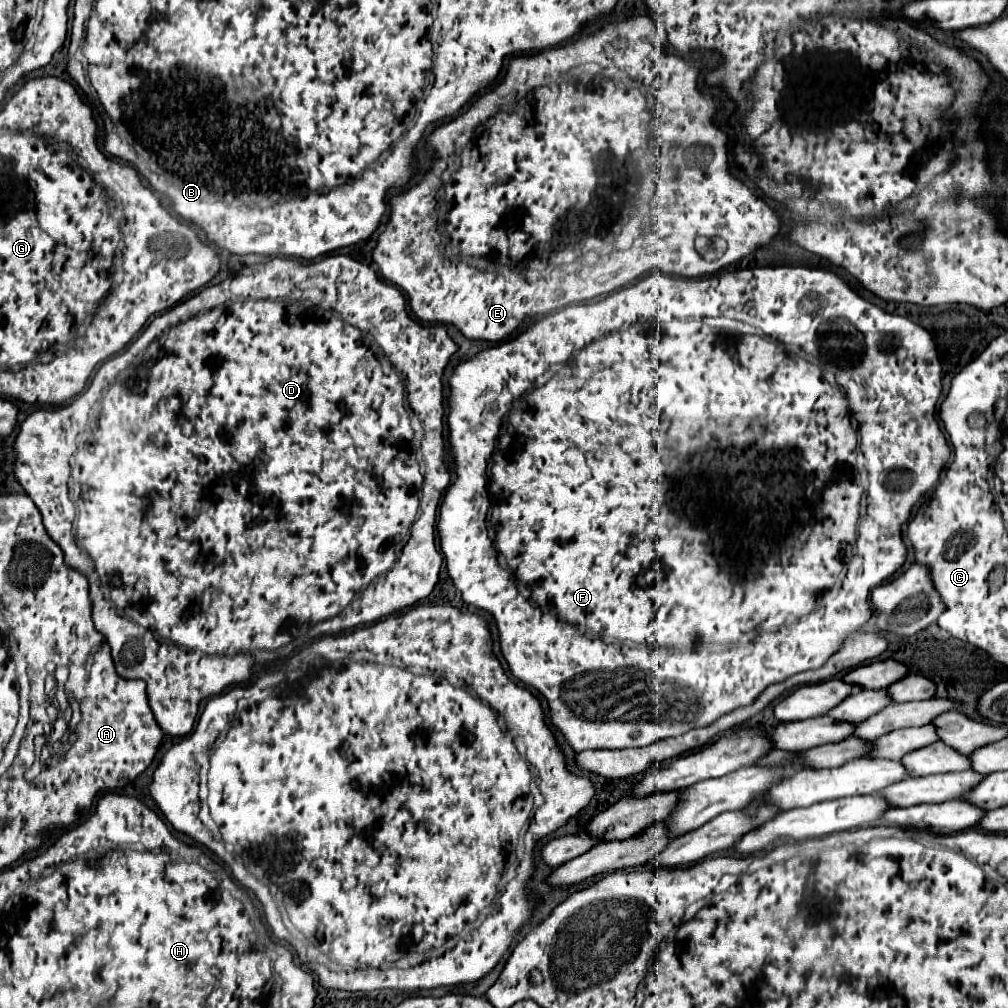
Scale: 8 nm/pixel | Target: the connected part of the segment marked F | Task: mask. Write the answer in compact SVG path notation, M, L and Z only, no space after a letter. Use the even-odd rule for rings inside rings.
M751 267L751 269L733 269L733 271L721 271L721 273L717 273L717 275L711 275L711 277L699 277L699 279L671 279L671 277L667 277L667 275L663 275L663 273L661 273L661 271L653 271L653 273L651 273L651 275L649 275L649 277L645 277L645 279L641 279L641 281L637 281L637 283L635 283L635 285L629 285L629 287L623 287L623 289L619 289L619 291L615 291L615 293L603 293L603 295L597 295L597 297L593 297L593 299L587 299L587 301L581 301L581 303L571 303L571 305L565 305L565 307L561 307L561 311L555 311L555 313L551 313L551 315L548 315L548 313L543 313L543 315L541 315L541 316L544 316L544 315L545 315L545 317L539 317L539 319L537 319L537 321L535 321L535 323L533 323L533 325L529 325L529 327L527 327L527 329L525 329L525 331L521 331L521 333L519 333L519 335L515 335L515 337L511 337L511 339L509 339L509 341L503 341L503 343L499 343L499 345L495 345L495 347L489 347L489 349L483 349L483 351L479 351L479 353L477 353L477 355L475 355L475 357L471 357L471 359L467 359L467 361L463 361L463 363L459 363L459 365L457 365L457 367L455 367L455 371L453 371L453 375L451 375L451 377L449 377L449 417L447 417L447 425L449 425L449 447L447 447L447 451L449 451L449 455L451 455L451 459L453 459L453 463L455 463L455 473L457 473L457 479L455 479L455 481L453 481L453 483L451 483L451 485L449 485L449 487L447 487L447 491L445 491L445 497L443 497L443 503L441 503L441 507L439 507L439 523L437 523L437 531L439 531L439 537L441 537L441 551L443 551L443 555L445 555L445 559L447 559L447 565L449 565L449 567L447 567L447 571L449 571L449 577L451 577L451 579L453 579L453 585L455 585L455 587L457 587L457 589L459 589L459 591L461 591L461 597L463 597L463 601L465 601L465 603L469 603L469 605L475 605L475 607L483 607L483 609L487 609L487 611L489 611L489 613L491 613L491 615L493 615L493 617L495 617L495 621L497 621L497 627L499 627L499 635L501 635L501 649L503 649L503 657L505 657L505 659L507 659L507 663L509 663L509 669L511 669L511 673L513 673L513 675L515 675L515 677L517 677L517 679L519 679L519 681L523 681L523 683L525 683L525 685L529 685L529 687L531 687L531 689L537 689L537 691L539 691L539 693L541 693L541 695L543 695L543 697L545 697L545 699L547 699L547 703L549 703L549 709L551 709L551 721L553 721L553 725L555 725L555 727L557 727L557 729L559 729L559 731L561 731L561 733L563 733L563 735L565 735L565 739L567 739L567 741L569 741L569 745L571 745L571 747L573 747L573 749L575 749L575 751L577 751L577 753L579 753L579 751L585 751L585 749L625 749L625 747L647 747L647 745L649 745L649 743L655 743L655 741L659 741L659 739L669 739L669 737L677 737L677 735L683 735L683 733L687 733L687 731L691 731L691 729L699 729L699 727L709 727L709 725L711 725L711 723L715 723L715 721L717 721L717 719L719 719L719 717L723 717L723 715L727 715L727 713L731 713L731 711L735 711L735 709L739 709L739 707L745 707L745 705L751 705L751 703L753 703L753 699L757 699L757 695L761 695L761 693L763 693L763 691L765 691L765 689L767 689L767 687L769 687L769 685L773 685L773 683L781 683L781 681L785 681L785 679L789 679L789 677L793 677L793 675L797 675L797 673L801 673L801 671L809 671L809 669L819 669L819 667L823 667L823 665L825 665L825 663L827 663L827 661L829 661L829 657L831 657L831 655L835 655L835 653L837 653L837 651L839 651L839 649L841 649L841 645L843 645L843 641L845 641L845 639L847 639L847 637L849 637L849 635L851 635L851 633L855 633L855 631L857 631L857 629L861 629L861 625L865 625L865 623L867 623L867 621L869 621L869 619L871 619L871 617L873 617L873 613L875 613L875 609L873 609L873 605L871 605L871 591L873 591L873 589L875 589L875 587L877 587L877 585L881 585L881 583L883 583L883 581L885 581L885 579L889 579L889 577L891 577L891 575L893 575L893 573L895 573L895 571L897 571L897 569L901 569L901 567L903 567L903 563L905 563L905 561L907 561L907 545L905 545L905 543L903 543L903 537L901 537L901 525L903 525L903 523L907 523L907 521L909 521L909 517L911 517L911 509L913 509L913 505L915 505L915 503L917 503L917 501L919 501L919 499L921 499L921 497L923 497L923 495L925 495L925 493L927 493L927 491L929 491L929 489L931 489L931 487L933 487L933 485L935 485L935 483L937 483L937 479L939 479L939 475L941 475L941 471L943 471L943 467L945 467L945 463L947 463L947 459L949 459L949 453L951 453L951 451L949 451L949 445L947 445L947 439L945 439L945 435L943 435L943 433L941 433L941 429L939 429L939 425L937 425L937 421L935 421L935 403L937 403L937 399L939 399L939 395L941 395L941 379L939 379L939 371L941 371L941 363L939 363L939 355L937 355L937 349L935 349L935 343L933 343L933 339L931 339L931 335L929 335L929 331L927 331L927 329L923 329L923 327L919 327L919 325L915 325L915 323L913 323L913 321L909 321L909 319L907 319L907 317L899 317L899 315L891 315L891 313L885 313L885 311L883 311L883 309L879 309L879 307L877 307L877 305L873 305L873 303L869 303L869 301L865 301L865 299L861 299L861 297L859 297L859 295L857 295L857 293L855 293L855 291L851 291L851 289L849 289L849 285L847 285L847 283L845 283L845 281L843 281L843 279L839 279L839 277L837 277L837 275L836 275L836 274L835 274L835 273L834 273L834 272L833 272L833 273L832 273L832 271L830 271L830 270L823 270L823 269L819 269L819 268L817 268L817 269L815 269L815 270L811 270L811 269L815 269L815 268L809 268L809 267ZM697 315L717 315L717 317L719 317L719 315L733 315L733 319L739 319L739 321L743 321L743 323L749 323L749 325L753 325L753 327L757 327L757 329L761 329L761 331L763 331L763 333L765 333L765 335L767 335L767 337L771 337L771 339L765 339L765 337L761 337L761 335L741 335L741 333L739 333L739 335L727 335L727 333L721 333L721 331L717 331L717 329L711 329L711 327L707 327L707 325L703 325L703 323L697 323L697 321L673 321L673 323L667 323L667 321L671 321L671 319L697 319ZM605 333L609 333L609 334L608 334L608 335L606 335L606 336L604 336L604 337L603 337L603 339L602 339L602 340L599 340L599 341L595 341L595 342L604 342L604 347L598 347L598 346L595 346L595 345L596 345L596 343L592 343L592 344L590 344L590 345L587 345L587 347L585 347L585 343L589 343L589 341L593 341L593 339L599 339L599 337L601 337L601 335L605 335ZM783 343L791 343L791 345L797 345L797 347L801 347L801 349L803 349L803 351L809 351L809 353L811 353L811 355L815 355L815 353L817 353L817 349L818 349L818 345L821 345L821 343L823 343L823 345L821 345L821 347L823 347L823 353L825 353L825 355L817 355L817 357L811 357L811 355L797 355L797 353L795 353L795 351L797 351L797 349L793 349L793 347L785 347L785 345L783 345ZM553 363L561 363L561 365L559 365L559 369L557 369L557 371L555 371L555 373L553 373L553 375L551 375L551 377L549 377L549 379L547 379L547 381L545 381L545 383L543 383L543 385L541 385L541 387L535 387L535 381L537 381L537 379L543 379L543 375L545 375L545 373L547 373L547 371L549 371L549 369L551 369L551 365L553 365ZM821 363L827 363L827 367L829 367L829 365L835 365L835 367L829 367L829 369L833 369L833 375L835 375L835 379L837 379L837 381L839 381L839 379L841 379L841 369L843 369L843 365L845 365L845 367L849 367L849 363L851 363L851 365L853 365L853 367L857 367L857 373L853 373L853 383L857 383L857 385L863 385L863 389L861 389L861 391L859 391L859 397L865 397L865 437L863 437L863 441L861 441L861 449L863 449L863 453L865 453L865 459L867 459L867 471L869 471L869 481L871 481L871 487L869 487L869 489L867 489L867 495L865 495L865 499L863 499L863 493L865 493L865 487L863 487L863 483L861 483L861 477L857 477L857 433L855 433L855 429L853 429L853 427L851 427L851 411L849 411L849 403L847 403L847 401L849 401L849 399L847 399L847 393L845 393L845 389L841 389L841 387L835 387L835 385L833 385L833 387L831 387L831 383L829 383L829 381L827 381L827 379L825 379L825 375L823 375L823 365L821 365ZM525 387L535 387L535 389L531 389L531 393L529 393L529 395L527 395L527 397L525 397L525 435L517 435L517 427L513 427L513 423L509 423L509 413L507 413L507 417L505 417L505 419L503 419L503 415L505 415L505 411L509 411L509 403L513 403L513 399L517 399L517 395L525 395ZM485 483L489 483L489 495L491 495L491 513L489 513L489 527L491 527L491 529L493 529L493 531L495 531L495 535L493 535L493 543L495 543L495 549L497 549L497 551L499 551L499 553L501 553L501 555L503 555L503 557L505 557L505 561L507 561L507 569L509 569L509 571L501 571L501 567L499 567L499 563L497 563L497 555L493 555L493 543L489 543L489 535L487 535L487 531L485 531L485 515L487 515L487 509L489 509L489 495L485 495ZM513 577L515 577L515 579L517 579L517 581L519 581L519 585L523 585L523 587L527 587L527 589L529 589L529 591L531 591L531 595L529 595L529 599L527 599L527 598L525 598L525 597L524 597L524 596L522 596L522 595L521 595L521 594L520 594L520 592L519 592L519 589L518 589L518 585L517 585L517 583L516 583L516 582L515 582L515 580L514 580L514 578L513 578ZM839 581L841 581L841 589L839 589L839 593L835 593L835 595L829 595L829 597L823 597L823 595L825 595L825 593L827 593L827 591L829 591L829 589L831 589L831 587L833 587L833 585L835 585L835 583L839 583ZM537 607L541 607L541 609L547 609L547 611L551 611L551 613L553 613L553 615L555 615L555 617L557 617L557 619L561 619L561 621L565 621L565 623L569 623L569 625L573 625L573 627L565 627L565 623L557 623L557 619L553 619L553 615L541 615L541 611L537 611ZM637 667L641 667L641 675L645 675L645 679L649 679L649 683L645 683L645 679L641 679L641 683L637 683ZM649 715L653 715L653 719L657 719L657 723L637 723L637 719L649 719Z

